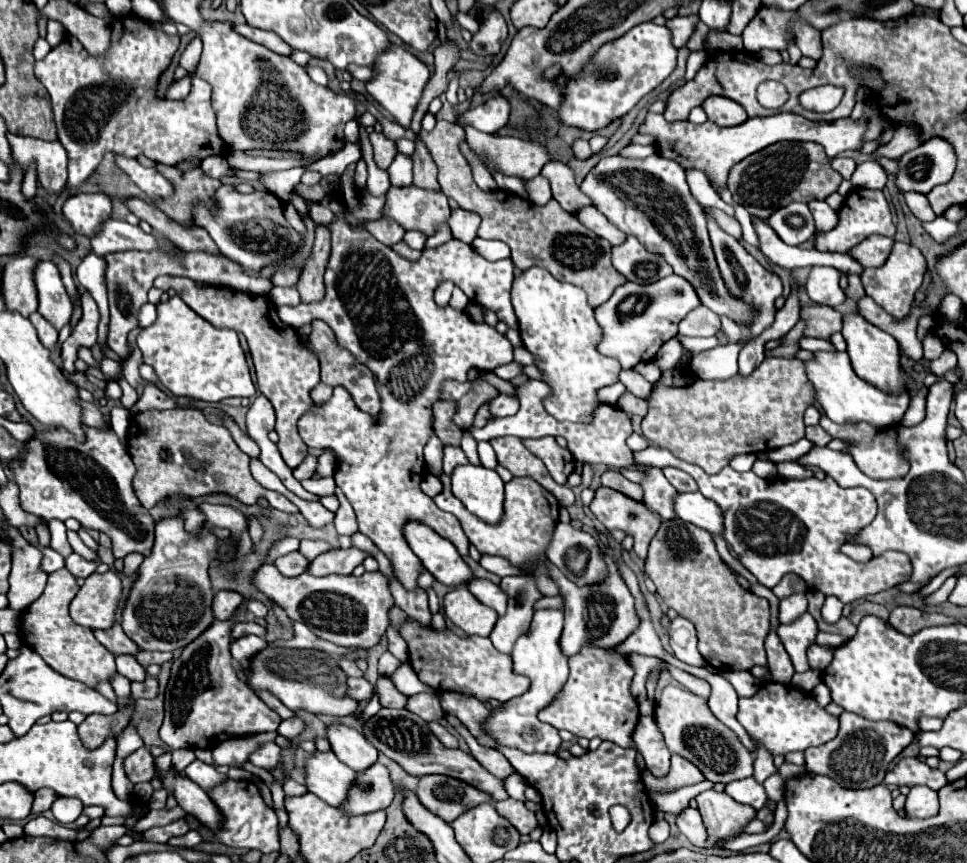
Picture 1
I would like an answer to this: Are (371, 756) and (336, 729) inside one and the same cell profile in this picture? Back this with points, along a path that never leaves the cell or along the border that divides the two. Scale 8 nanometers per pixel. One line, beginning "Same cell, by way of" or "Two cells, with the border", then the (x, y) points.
Same cell, by way of (351, 746)

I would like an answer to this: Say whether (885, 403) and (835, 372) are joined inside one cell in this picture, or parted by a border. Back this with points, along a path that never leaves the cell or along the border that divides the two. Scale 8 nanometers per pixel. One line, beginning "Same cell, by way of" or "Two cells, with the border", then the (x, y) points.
Same cell, by way of (857, 403)

